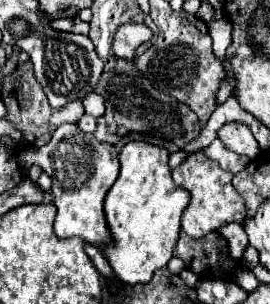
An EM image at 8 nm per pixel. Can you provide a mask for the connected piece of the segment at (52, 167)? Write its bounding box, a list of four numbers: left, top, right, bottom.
[18,125,120,247]

